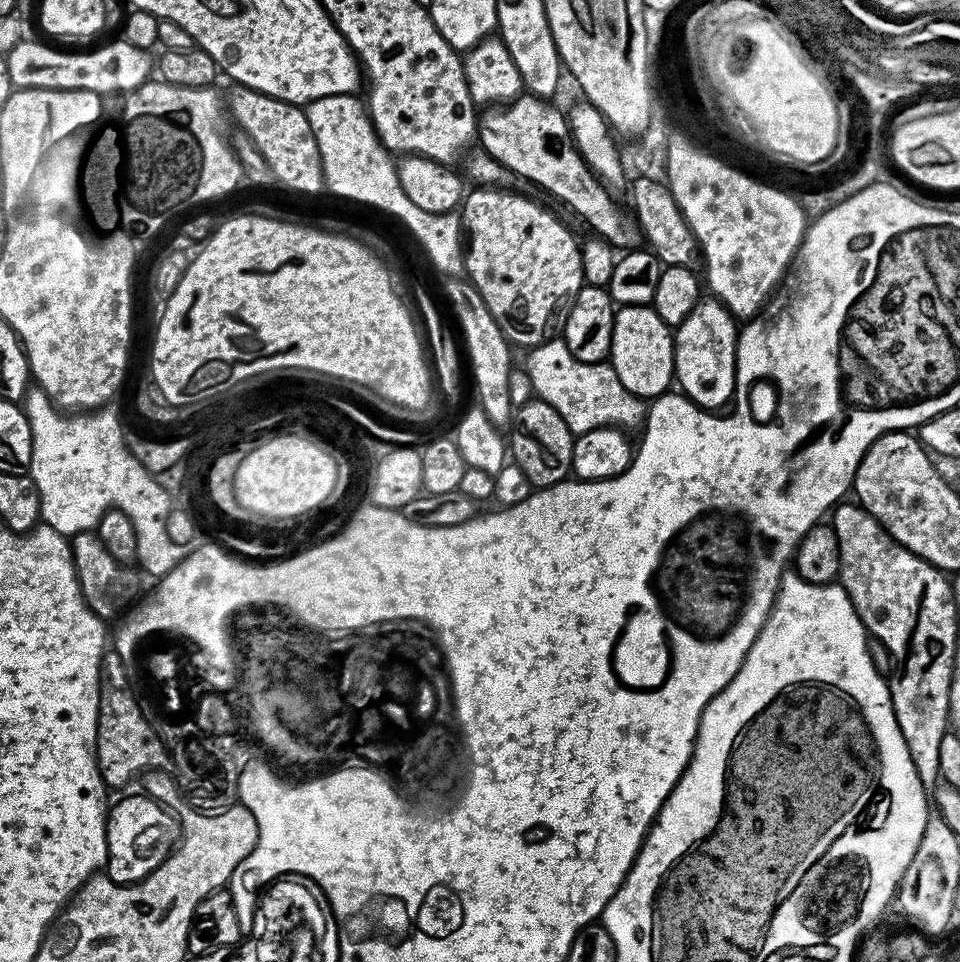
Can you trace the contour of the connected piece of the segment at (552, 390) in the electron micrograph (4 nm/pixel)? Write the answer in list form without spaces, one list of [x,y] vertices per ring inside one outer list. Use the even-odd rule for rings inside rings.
[[[552,338],[527,353],[529,385],[536,384],[544,376],[543,399],[561,409],[568,424],[569,433],[579,434],[598,428],[598,412],[602,418],[614,418],[614,426],[628,426],[633,423],[633,416],[640,412],[641,397],[632,395],[618,378],[611,363],[583,364],[573,358],[563,339]]]

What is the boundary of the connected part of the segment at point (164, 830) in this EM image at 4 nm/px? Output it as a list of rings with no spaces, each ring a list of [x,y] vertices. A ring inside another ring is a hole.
[[[144,792],[130,794],[111,805],[106,834],[108,861],[105,873],[115,884],[125,886],[144,880],[159,869],[184,837],[179,817]]]

